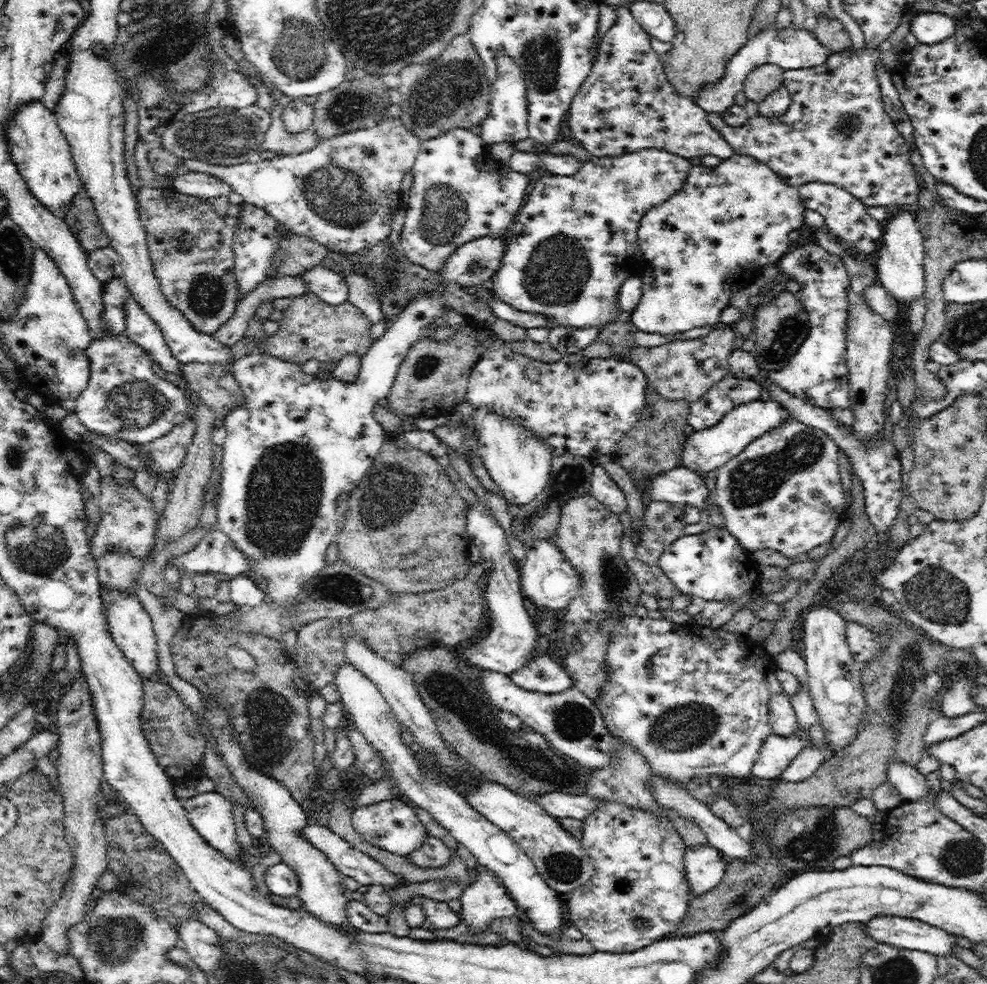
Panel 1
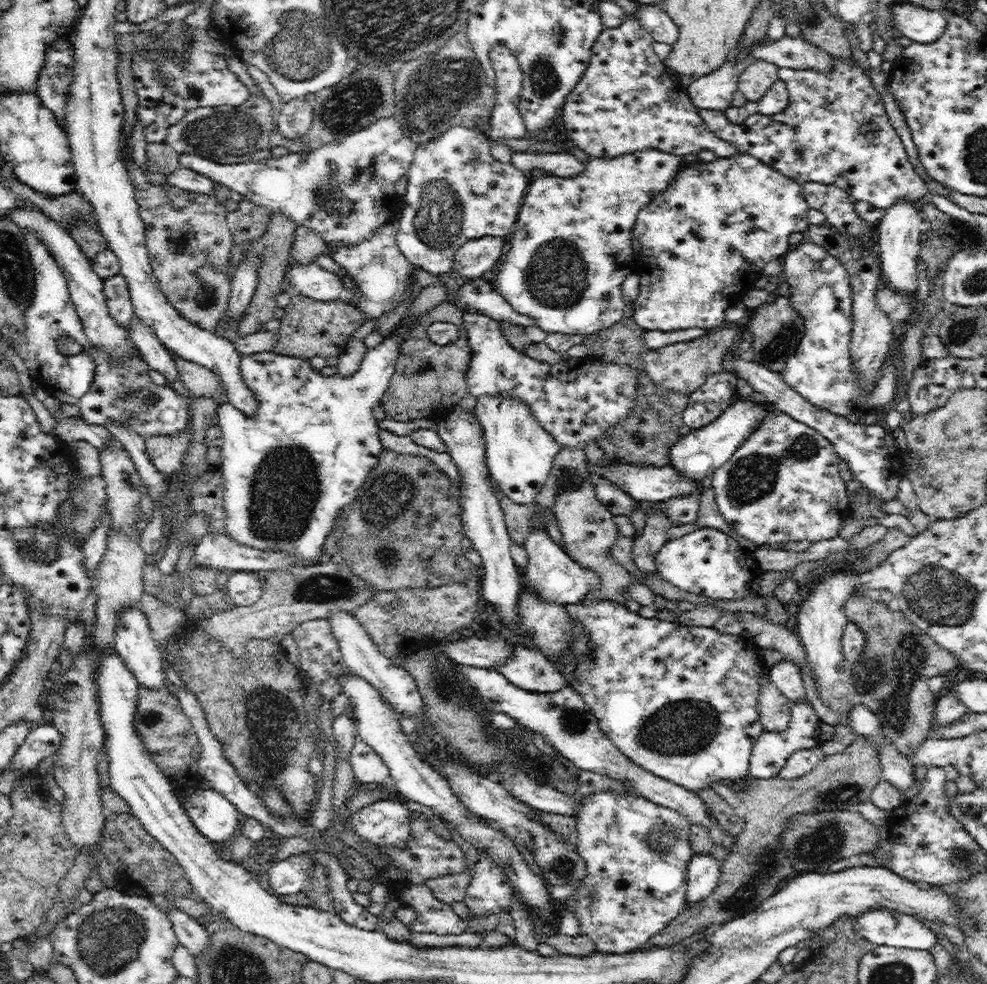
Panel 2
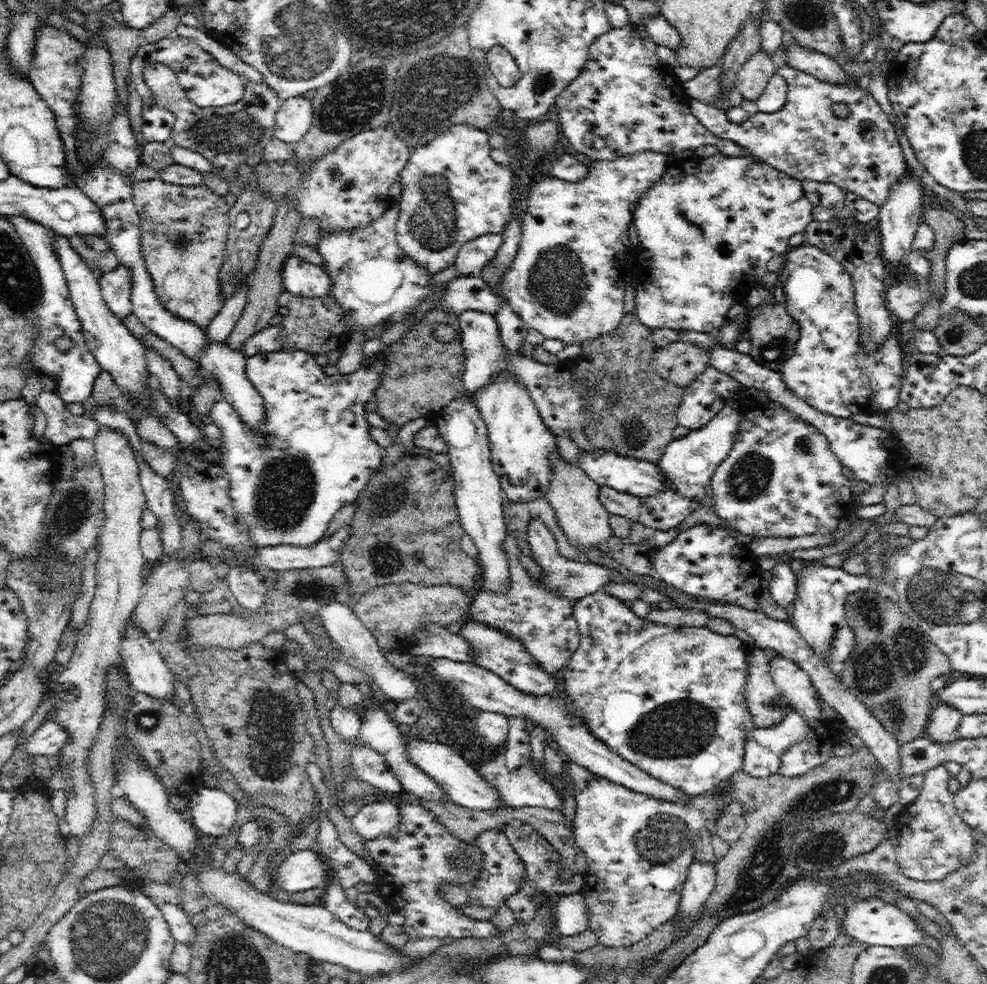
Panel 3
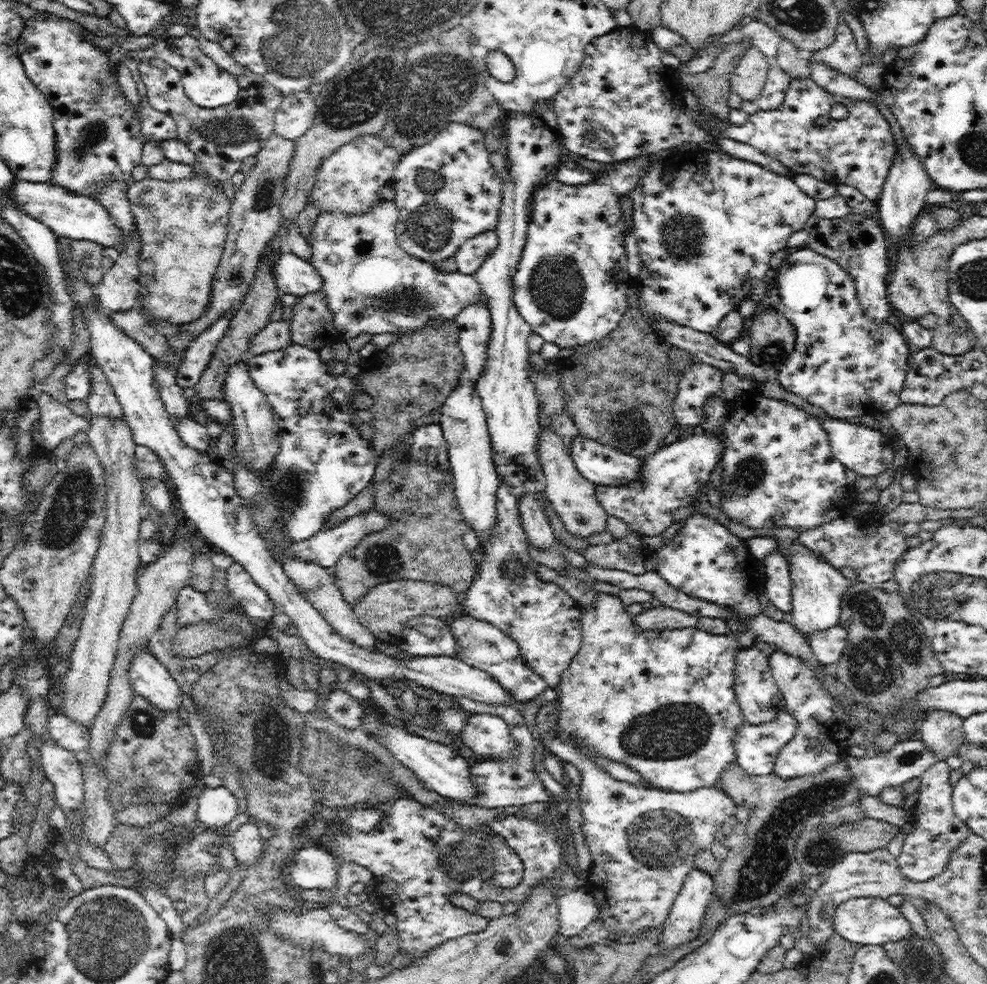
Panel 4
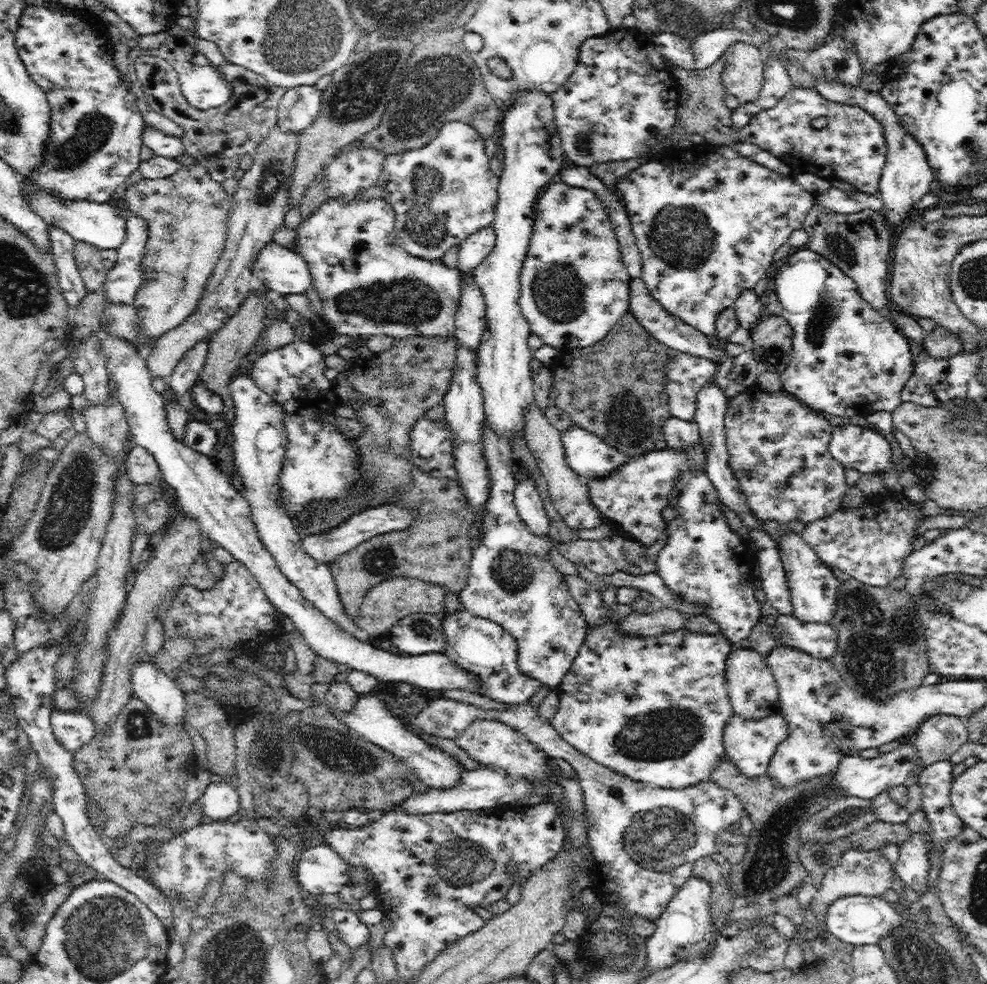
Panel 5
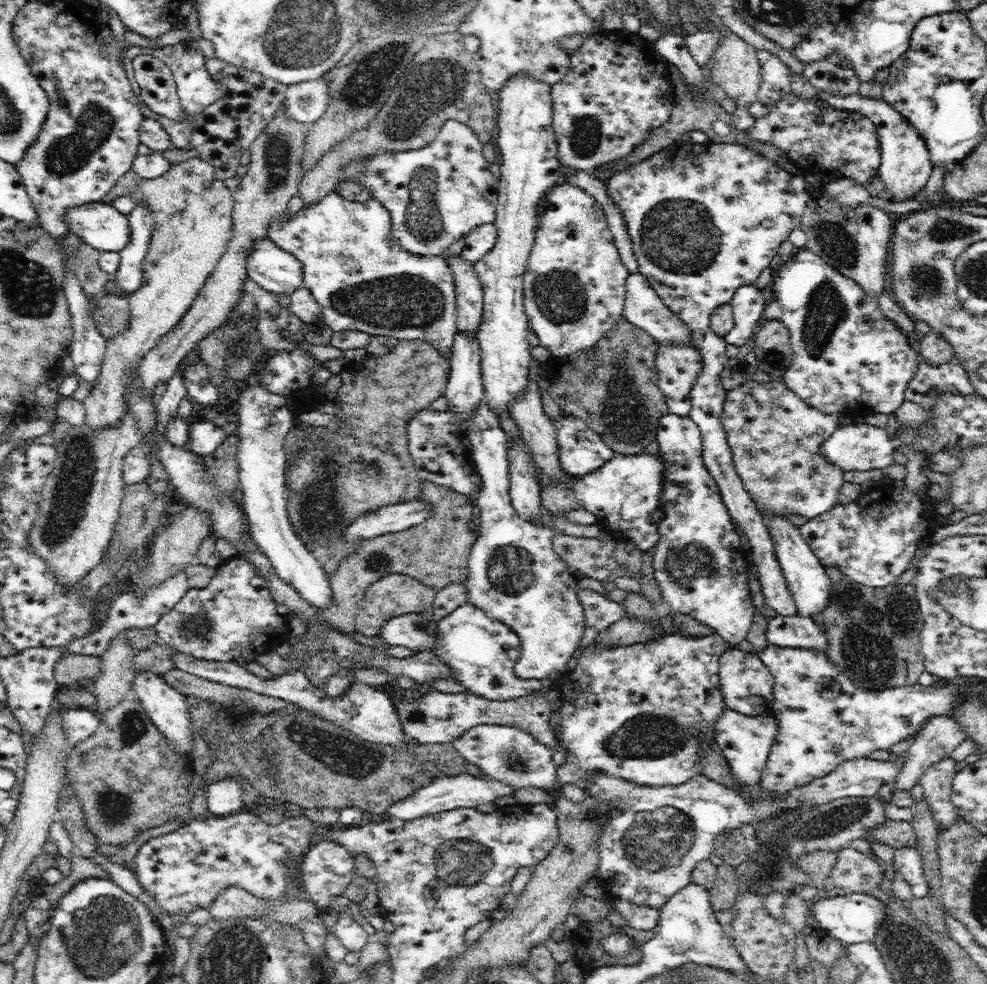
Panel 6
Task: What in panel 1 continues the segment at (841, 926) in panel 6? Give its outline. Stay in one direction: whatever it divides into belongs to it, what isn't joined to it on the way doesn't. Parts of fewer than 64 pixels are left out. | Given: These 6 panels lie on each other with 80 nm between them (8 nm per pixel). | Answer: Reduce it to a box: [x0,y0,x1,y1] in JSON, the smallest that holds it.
[865,916,954,956]

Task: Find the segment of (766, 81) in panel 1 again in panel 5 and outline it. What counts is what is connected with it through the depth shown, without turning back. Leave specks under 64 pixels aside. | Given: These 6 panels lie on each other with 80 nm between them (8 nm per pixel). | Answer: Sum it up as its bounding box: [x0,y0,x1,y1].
[722,42,764,105]

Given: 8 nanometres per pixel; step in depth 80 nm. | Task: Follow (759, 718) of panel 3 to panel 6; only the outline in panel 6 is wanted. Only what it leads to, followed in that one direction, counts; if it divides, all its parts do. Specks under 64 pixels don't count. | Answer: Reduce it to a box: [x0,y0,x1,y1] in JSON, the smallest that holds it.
[718,646,774,716]

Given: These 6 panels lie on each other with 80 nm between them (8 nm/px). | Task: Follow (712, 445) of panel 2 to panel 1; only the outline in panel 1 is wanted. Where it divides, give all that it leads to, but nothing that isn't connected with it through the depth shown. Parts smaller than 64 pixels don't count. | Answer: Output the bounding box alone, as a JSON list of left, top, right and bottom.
[680,399,791,475]

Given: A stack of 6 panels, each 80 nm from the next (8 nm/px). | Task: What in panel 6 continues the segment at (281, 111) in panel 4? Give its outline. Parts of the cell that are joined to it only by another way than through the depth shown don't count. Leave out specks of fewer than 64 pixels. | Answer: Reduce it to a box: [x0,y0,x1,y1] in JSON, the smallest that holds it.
[283,72,330,128]

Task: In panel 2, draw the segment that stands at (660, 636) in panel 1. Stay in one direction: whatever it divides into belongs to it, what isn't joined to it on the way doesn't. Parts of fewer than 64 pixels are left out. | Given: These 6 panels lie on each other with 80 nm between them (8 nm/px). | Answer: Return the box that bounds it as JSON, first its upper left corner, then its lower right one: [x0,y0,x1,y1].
[565,600,770,794]

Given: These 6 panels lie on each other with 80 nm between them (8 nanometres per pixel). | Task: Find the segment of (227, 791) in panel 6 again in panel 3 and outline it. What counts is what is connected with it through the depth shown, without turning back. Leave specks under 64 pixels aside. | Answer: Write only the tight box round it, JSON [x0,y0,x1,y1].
[188,786,238,839]

